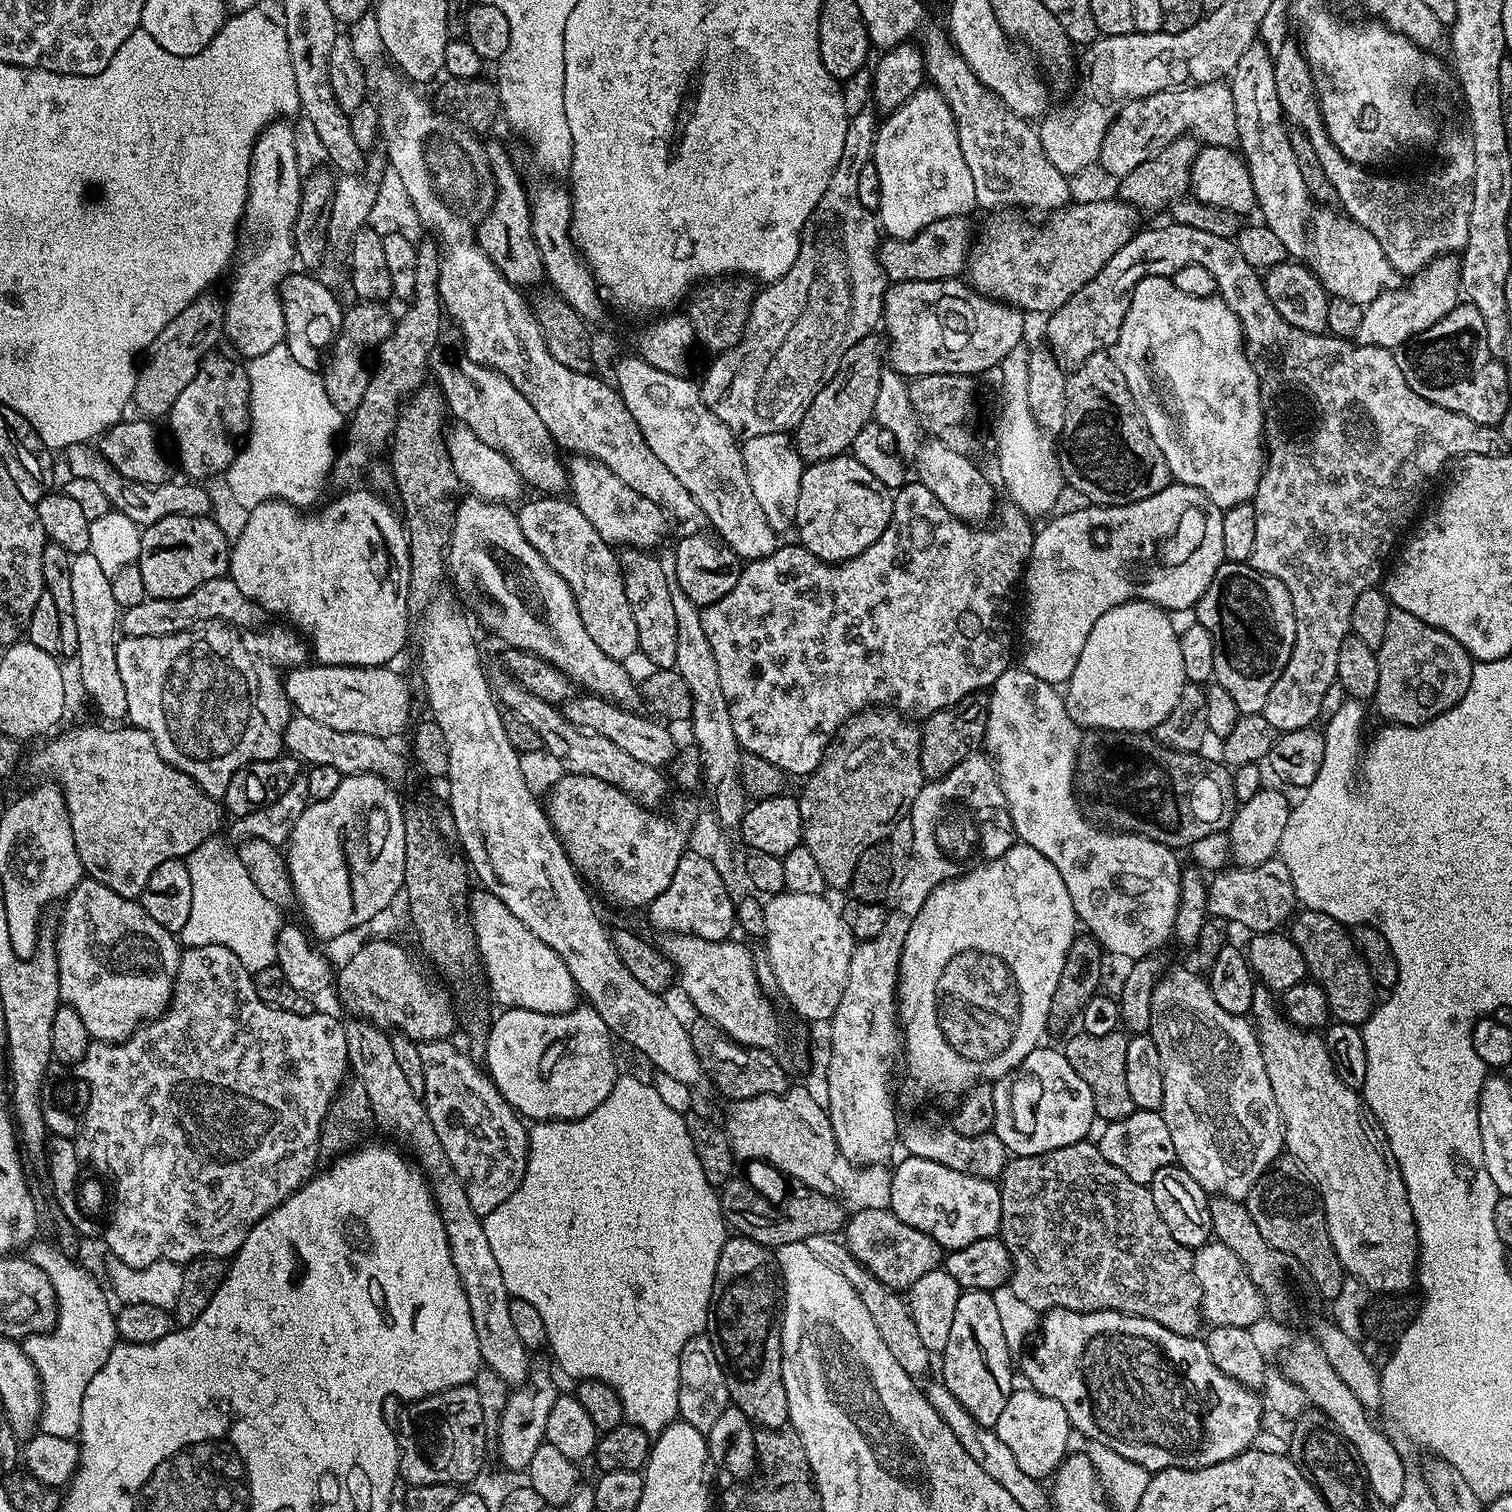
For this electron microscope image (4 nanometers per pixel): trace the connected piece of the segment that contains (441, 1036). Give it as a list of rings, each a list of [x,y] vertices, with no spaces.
[[[375,938],[365,943],[364,946],[353,957],[350,957],[343,961],[339,965],[338,971],[334,976],[334,993],[336,992],[336,996],[338,999],[344,1003],[344,1008],[351,1014],[353,1017],[359,1018],[361,1020],[369,1020],[372,1024],[377,1024],[379,1028],[383,1028],[385,1030],[395,1030],[397,1032],[401,1032],[402,1034],[406,1034],[410,1037],[410,1039],[415,1040],[417,1042],[421,1040],[447,1040],[453,1034],[452,1031],[457,1031],[458,1028],[458,1009],[452,999],[452,993],[448,991],[447,987],[443,983],[437,982],[435,979],[428,980],[428,976],[426,973],[420,969],[420,964],[415,960],[414,957],[411,956],[410,953],[407,952],[406,949],[403,948],[400,944],[395,944],[394,941],[390,940],[392,938],[384,938],[388,940],[382,940],[383,938]]]

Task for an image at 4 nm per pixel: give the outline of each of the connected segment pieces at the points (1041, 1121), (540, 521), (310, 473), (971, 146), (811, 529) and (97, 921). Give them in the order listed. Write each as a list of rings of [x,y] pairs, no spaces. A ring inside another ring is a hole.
[[[1037,1046],[1012,1072],[992,1084],[992,1131],[1012,1156],[1037,1156],[1081,1143],[1097,1119],[1090,1087],[1070,1066],[1063,1051]]]
[[[545,494],[538,499],[541,500],[525,499],[516,512],[526,542],[530,542],[530,546],[534,546],[534,550],[538,550],[560,575],[562,582],[570,586],[582,626],[586,626],[586,634],[594,638],[602,654],[628,662],[638,652],[638,630],[634,626],[634,614],[630,614],[630,602],[626,602],[620,559],[613,545],[606,543],[602,534],[590,526],[585,514],[571,499]]]
[[[283,344],[274,346],[274,350],[266,350],[266,354],[251,357],[246,367],[250,382],[250,427],[234,462],[227,470],[228,492],[233,502],[243,510],[257,508],[268,500],[286,500],[297,506],[315,505],[312,503],[319,498],[324,484],[326,488],[329,483],[332,463],[338,455],[336,435],[342,432],[342,417],[334,402],[330,402],[330,394],[326,394],[324,377],[319,371],[311,372],[306,370],[306,366],[294,362]]]
[[[932,28],[924,36],[922,43],[924,53],[924,70],[931,87],[937,88],[942,94],[944,101],[950,106],[952,117],[956,123],[956,133],[958,134],[958,146],[962,146],[962,158],[966,158],[966,167],[970,169],[970,175],[974,177],[974,194],[976,203],[982,209],[988,210],[1028,210],[1033,208],[1036,212],[1051,214],[1067,205],[1069,177],[1064,176],[1057,170],[1050,158],[1042,150],[1040,133],[1035,127],[1031,128],[1029,121],[1023,116],[1014,114],[1005,106],[999,98],[966,66],[966,62],[960,56],[947,33],[936,28]]]
[[[850,454],[807,465],[798,490],[794,525],[795,531],[800,531],[799,543],[819,560],[852,560],[878,542],[892,517],[893,499],[893,493]]]
[[[81,880],[63,904],[64,913],[60,916],[56,934],[61,1001],[67,1007],[78,1010],[93,1041],[118,1044],[121,1040],[128,1040],[141,1024],[155,1020],[167,1010],[180,965],[181,945],[173,933],[158,926],[158,922],[146,914],[139,902],[122,898],[122,894],[114,894],[110,886],[102,886],[102,882],[97,880]]]

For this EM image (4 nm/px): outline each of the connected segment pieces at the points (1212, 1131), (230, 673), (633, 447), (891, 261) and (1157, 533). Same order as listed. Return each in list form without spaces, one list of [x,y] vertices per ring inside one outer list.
[[[1176,968],[1173,972],[1166,972],[1152,985],[1150,1026],[1147,1035],[1151,1036],[1154,1046],[1158,1048],[1158,1058],[1162,1068],[1162,1094],[1164,1095],[1162,1115],[1170,1130],[1170,1139],[1174,1142],[1176,1164],[1184,1168],[1186,1174],[1190,1174],[1190,1178],[1194,1178],[1194,1182],[1198,1182],[1198,1186],[1202,1186],[1205,1192],[1243,1201],[1257,1178],[1276,1161],[1276,1157],[1281,1155],[1284,1148],[1284,1123],[1280,1120],[1280,1111],[1274,1102],[1274,1090],[1270,1090],[1270,1078],[1266,1078],[1266,1066],[1262,1062],[1258,1033],[1245,1017],[1226,1014],[1226,1010],[1222,1010],[1222,1006],[1214,1002],[1214,994],[1210,994],[1208,981],[1203,975],[1195,976],[1188,968]]]
[[[213,622],[199,628],[192,628],[188,632],[175,632],[169,636],[124,636],[117,643],[118,674],[122,674],[122,686],[126,686],[127,719],[135,727],[146,730],[150,738],[154,738],[154,746],[158,746],[158,754],[162,754],[162,758],[170,766],[185,772],[198,785],[200,791],[208,795],[211,800],[223,801],[226,786],[230,786],[230,778],[234,778],[234,774],[242,770],[242,766],[252,764],[256,760],[272,760],[285,751],[284,731],[288,721],[294,715],[294,709],[288,701],[288,695],[284,692],[282,673],[285,670],[301,667],[307,661],[304,659],[310,656],[310,648],[291,627],[283,627],[272,628],[269,632],[256,632],[260,630],[237,628],[223,622]]]
[[[452,236],[448,245],[443,245],[440,258],[440,277],[436,283],[436,289],[440,292],[440,303],[453,316],[455,327],[459,328],[464,337],[464,347],[471,359],[479,360],[487,364],[489,368],[498,370],[506,378],[512,380],[514,386],[526,396],[526,401],[534,406],[542,422],[546,424],[546,430],[550,432],[556,444],[561,449],[569,448],[577,457],[588,457],[606,465],[630,490],[638,490],[642,498],[650,498],[650,502],[660,505],[669,517],[677,516],[680,520],[692,520],[701,515],[699,506],[690,498],[686,486],[666,470],[662,458],[650,450],[642,430],[634,422],[630,410],[622,402],[620,393],[611,383],[603,384],[594,374],[575,372],[562,362],[555,360],[546,350],[546,342],[542,330],[538,326],[536,316],[532,313],[529,301],[523,300],[521,293],[512,285],[503,274],[490,262],[490,258],[484,253],[479,244],[470,242],[464,236]]]
[[[964,216],[938,218],[930,222],[910,240],[888,238],[879,245],[878,255],[889,281],[897,280],[951,280],[959,277],[966,268],[970,247],[970,232]]]
[[[1173,482],[1166,486],[1166,490],[1158,490],[1158,494],[1150,494],[1150,498],[1142,498],[1133,504],[1118,504],[1115,506],[1084,506],[1088,508],[1076,508],[1065,516],[1053,515],[1047,521],[1044,529],[1037,531],[1032,538],[1032,552],[1028,556],[1028,562],[1022,577],[1022,588],[1028,591],[1028,609],[1024,612],[1024,660],[1022,667],[1034,678],[1042,678],[1042,682],[1057,686],[1067,685],[1070,674],[1074,674],[1074,666],[1078,666],[1078,654],[1082,654],[1082,646],[1098,618],[1106,614],[1119,604],[1125,604],[1128,600],[1145,600],[1151,604],[1157,604],[1169,613],[1187,608],[1195,608],[1196,603],[1202,598],[1206,586],[1210,586],[1210,578],[1218,570],[1220,564],[1225,563],[1222,550],[1222,518],[1224,513],[1202,490],[1198,490],[1189,484]]]

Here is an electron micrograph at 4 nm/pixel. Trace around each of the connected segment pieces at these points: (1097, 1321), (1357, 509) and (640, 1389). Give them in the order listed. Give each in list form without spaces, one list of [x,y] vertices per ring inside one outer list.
[[[1052,1308],[1043,1313],[1038,1324],[1038,1337],[1040,1341],[1032,1352],[1032,1357],[1024,1364],[1024,1372],[1028,1375],[1027,1383],[1036,1392],[1046,1394],[1046,1398],[1054,1398],[1054,1402],[1062,1405],[1066,1410],[1066,1418],[1077,1433],[1081,1432],[1084,1440],[1102,1442],[1107,1448],[1112,1448],[1122,1458],[1130,1462],[1140,1464],[1150,1474],[1161,1472],[1167,1468],[1201,1468],[1202,1466],[1214,1466],[1218,1462],[1224,1462],[1226,1458],[1234,1458],[1240,1452],[1253,1447],[1256,1435],[1262,1431],[1260,1424],[1260,1412],[1262,1413],[1262,1400],[1253,1389],[1246,1388],[1237,1380],[1232,1380],[1210,1362],[1208,1345],[1203,1339],[1196,1336],[1183,1336],[1174,1334],[1174,1330],[1166,1330],[1166,1326],[1158,1326],[1158,1322],[1147,1320],[1141,1316],[1130,1316],[1127,1312],[1075,1312],[1074,1310],[1062,1310]]]
[[[1175,222],[1167,223],[1161,228],[1146,229],[1147,227],[1145,227],[1143,230],[1137,231],[1136,235],[1130,238],[1130,242],[1126,242],[1126,246],[1122,246],[1122,250],[1118,250],[1118,254],[1114,254],[1114,258],[1110,258],[1110,262],[1106,262],[1106,266],[1102,266],[1102,270],[1098,270],[1098,274],[1094,278],[1090,278],[1090,282],[1086,282],[1086,286],[1082,286],[1082,290],[1078,290],[1078,294],[1071,296],[1057,312],[1051,313],[1047,317],[1048,340],[1046,340],[1046,344],[1051,348],[1054,358],[1061,368],[1065,370],[1080,368],[1082,362],[1086,358],[1090,358],[1090,354],[1111,349],[1115,344],[1120,333],[1122,297],[1143,276],[1149,275],[1151,268],[1148,267],[1151,264],[1160,264],[1159,275],[1166,277],[1171,277],[1172,273],[1177,272],[1182,266],[1191,264],[1206,266],[1206,270],[1210,270],[1214,274],[1214,282],[1220,299],[1227,302],[1230,310],[1234,310],[1240,328],[1244,331],[1244,353],[1247,354],[1248,361],[1251,362],[1254,374],[1258,378],[1260,401],[1263,404],[1266,459],[1259,484],[1251,500],[1252,505],[1255,506],[1255,518],[1254,550],[1250,563],[1264,575],[1278,578],[1278,582],[1282,582],[1282,586],[1286,586],[1286,590],[1290,590],[1290,598],[1294,602],[1294,614],[1296,615],[1296,637],[1294,638],[1294,650],[1290,654],[1290,662],[1286,662],[1278,682],[1274,682],[1274,687],[1270,689],[1270,698],[1266,698],[1266,706],[1262,715],[1266,718],[1266,722],[1270,722],[1270,726],[1276,728],[1277,733],[1310,728],[1317,723],[1315,720],[1319,718],[1320,711],[1324,708],[1324,699],[1327,698],[1328,691],[1336,684],[1338,650],[1344,639],[1351,633],[1354,602],[1358,602],[1358,594],[1362,594],[1362,590],[1375,588],[1381,583],[1386,572],[1384,563],[1387,562],[1388,555],[1390,555],[1389,560],[1393,555],[1400,531],[1412,519],[1412,523],[1417,519],[1418,513],[1421,511],[1420,499],[1423,498],[1424,491],[1431,486],[1432,479],[1440,471],[1441,475],[1445,471],[1446,465],[1455,460],[1457,456],[1491,456],[1509,451],[1506,446],[1506,438],[1502,438],[1499,427],[1491,424],[1475,424],[1462,414],[1446,410],[1442,406],[1432,404],[1426,398],[1414,394],[1414,390],[1410,390],[1406,378],[1402,378],[1402,370],[1398,366],[1393,349],[1357,344],[1343,336],[1303,332],[1290,326],[1290,322],[1286,322],[1286,318],[1282,318],[1282,314],[1278,314],[1278,310],[1274,310],[1274,302],[1270,302],[1270,294],[1266,294],[1266,286],[1261,273],[1252,268],[1250,262],[1246,262],[1246,258],[1242,258],[1242,250],[1238,250],[1235,239],[1218,238],[1218,234],[1206,234],[1206,230],[1194,230],[1194,226],[1182,226]]]
[[[617,1075],[608,1097],[590,1114],[577,1120],[542,1120],[529,1127],[526,1174],[518,1190],[514,1190],[514,1194],[510,1194],[510,1198],[506,1198],[498,1210],[486,1214],[482,1219],[486,1239],[498,1262],[498,1270],[502,1270],[502,1282],[506,1282],[509,1297],[522,1299],[538,1310],[546,1326],[547,1347],[552,1348],[558,1359],[564,1360],[565,1374],[576,1376],[577,1381],[601,1380],[609,1384],[622,1402],[625,1421],[646,1433],[659,1434],[674,1423],[680,1415],[678,1366],[682,1346],[707,1329],[718,1254],[722,1254],[722,1246],[730,1235],[726,1213],[721,1208],[721,1197],[714,1185],[706,1182],[706,1174],[702,1174],[702,1165],[698,1163],[698,1154],[694,1154],[694,1142],[690,1142],[684,1116],[670,1110],[670,1106],[662,1102],[658,1090],[654,1090],[647,1079]]]

